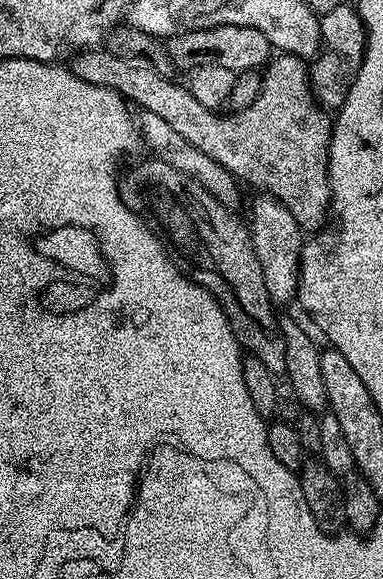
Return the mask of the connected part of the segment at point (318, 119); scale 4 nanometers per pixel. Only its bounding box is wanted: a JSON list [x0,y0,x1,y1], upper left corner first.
[68,49,332,233]

